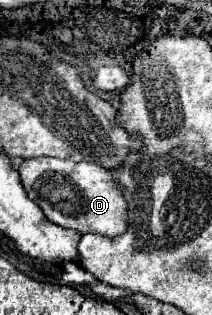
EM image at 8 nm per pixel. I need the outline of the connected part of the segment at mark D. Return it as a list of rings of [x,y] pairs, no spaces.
[[[35,157],[35,159],[25,159],[19,167],[19,177],[21,183],[25,183],[25,191],[27,195],[43,209],[45,217],[55,223],[61,225],[65,229],[75,229],[81,235],[85,233],[101,233],[107,237],[117,237],[125,231],[125,213],[127,213],[127,205],[123,199],[123,193],[115,187],[111,173],[107,169],[103,169],[97,163],[89,163],[89,161],[81,161],[75,163],[71,159],[55,159],[55,157]]]

